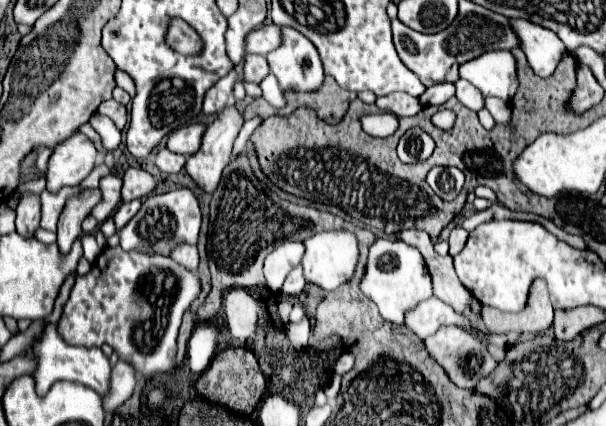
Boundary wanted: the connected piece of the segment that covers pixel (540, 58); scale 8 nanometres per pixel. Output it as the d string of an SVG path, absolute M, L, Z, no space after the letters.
M520 18L510 20L512 26L516 28L516 36L520 36L520 48L526 54L530 68L534 70L534 74L548 78L556 70L566 46L548 28L532 24L530 20Z

